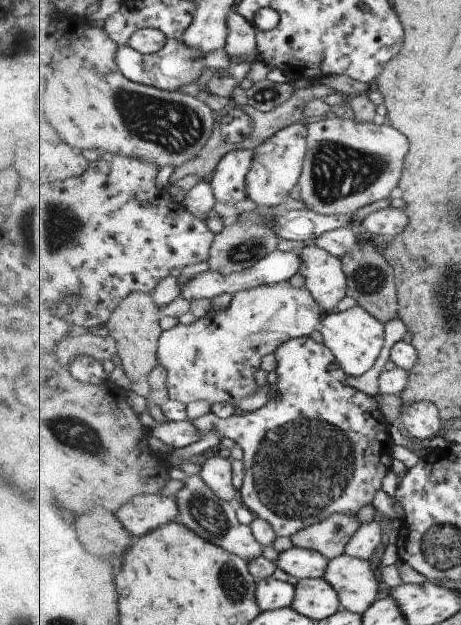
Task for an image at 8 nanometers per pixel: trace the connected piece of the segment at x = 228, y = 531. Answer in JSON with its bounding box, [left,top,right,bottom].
[177,472,263,563]

